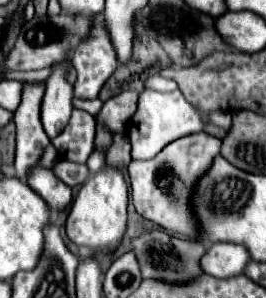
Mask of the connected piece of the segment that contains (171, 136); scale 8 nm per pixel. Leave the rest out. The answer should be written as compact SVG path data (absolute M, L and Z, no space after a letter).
M143 89L139 95L139 107L135 111L135 115L129 121L127 133L131 137L131 157L133 159L151 159L155 157L165 145L169 145L171 141L185 137L185 135L193 135L205 129L205 125L217 125L221 129L229 129L231 127L231 113L229 111L211 111L207 115L203 115L195 105L191 105L183 93L171 91L171 93L161 93L155 89Z

